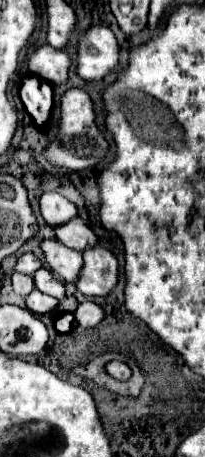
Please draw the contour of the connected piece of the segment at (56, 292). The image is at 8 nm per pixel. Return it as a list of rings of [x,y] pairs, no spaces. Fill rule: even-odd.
[[[39,268],[33,274],[33,282],[35,282],[35,288],[41,290],[43,294],[49,294],[53,298],[63,298],[65,296],[65,286],[61,282],[57,282],[53,272],[47,270],[47,268]]]

